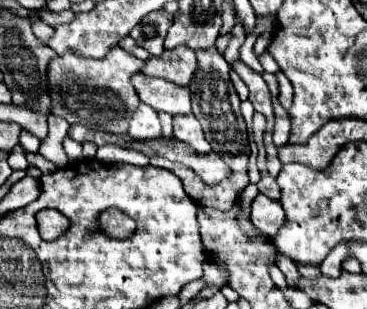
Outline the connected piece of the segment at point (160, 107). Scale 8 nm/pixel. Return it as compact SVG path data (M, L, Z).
M134 75L132 85L146 105L150 105L154 111L164 111L170 115L190 115L190 89L174 85L164 79L148 77L148 75Z

